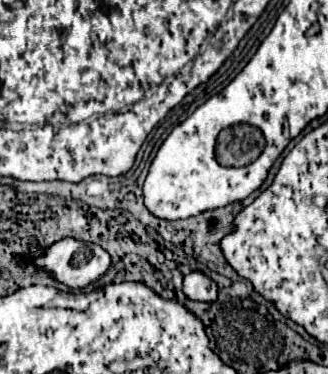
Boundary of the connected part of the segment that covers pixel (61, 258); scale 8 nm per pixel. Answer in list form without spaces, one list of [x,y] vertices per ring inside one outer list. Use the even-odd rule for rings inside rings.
[[[61,239],[37,261],[39,269],[49,271],[63,285],[77,289],[99,279],[111,265],[109,253],[95,243]]]

